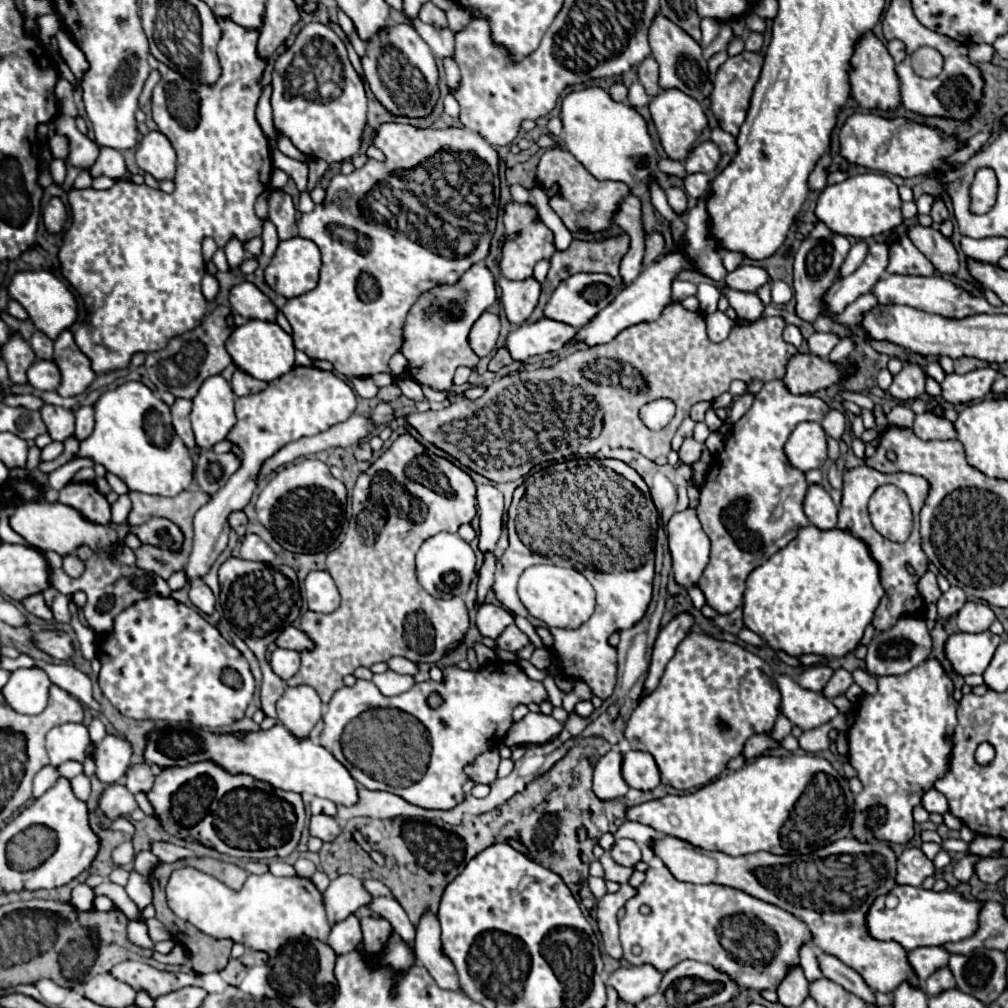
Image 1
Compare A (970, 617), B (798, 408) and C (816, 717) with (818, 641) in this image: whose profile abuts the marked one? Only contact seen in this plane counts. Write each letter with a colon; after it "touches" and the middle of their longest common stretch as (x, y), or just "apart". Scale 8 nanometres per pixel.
A: apart
B: touches (769, 558)
C: apart

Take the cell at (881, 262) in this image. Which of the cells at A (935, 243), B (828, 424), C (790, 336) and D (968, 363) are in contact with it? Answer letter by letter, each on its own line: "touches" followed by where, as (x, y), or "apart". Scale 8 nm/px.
A: apart
B: apart
C: apart
D: apart

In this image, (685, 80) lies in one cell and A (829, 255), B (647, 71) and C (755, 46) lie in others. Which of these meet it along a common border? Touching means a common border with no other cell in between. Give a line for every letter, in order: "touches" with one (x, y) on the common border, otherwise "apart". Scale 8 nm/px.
A: apart
B: touches (658, 71)
C: apart

